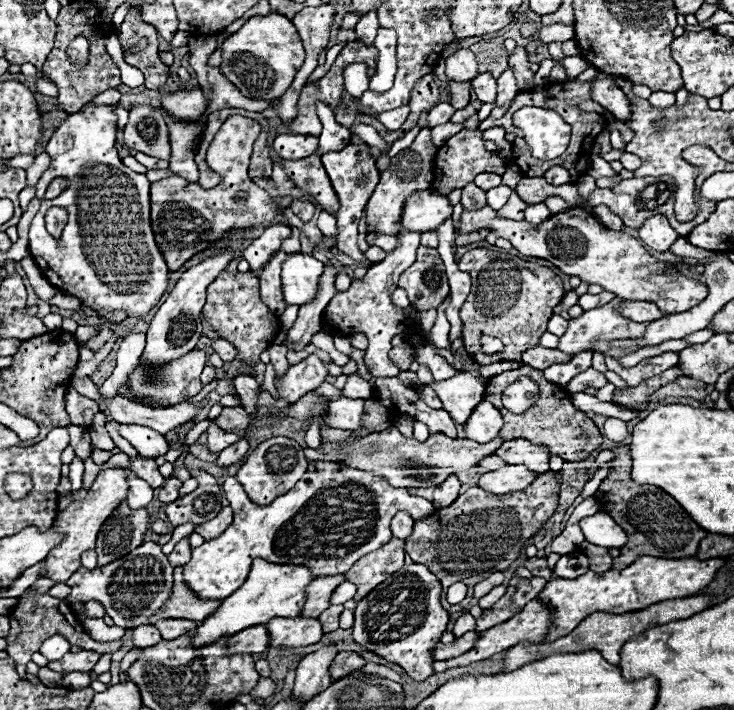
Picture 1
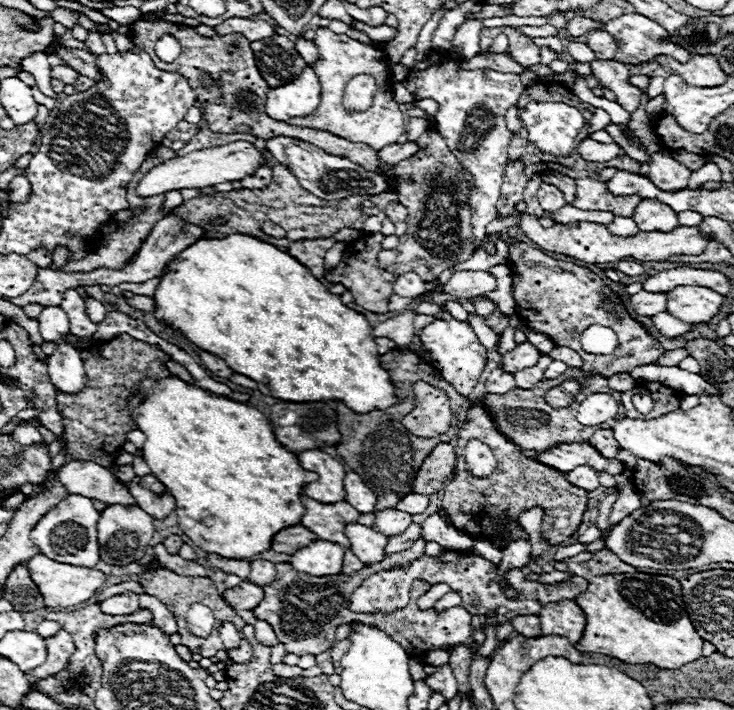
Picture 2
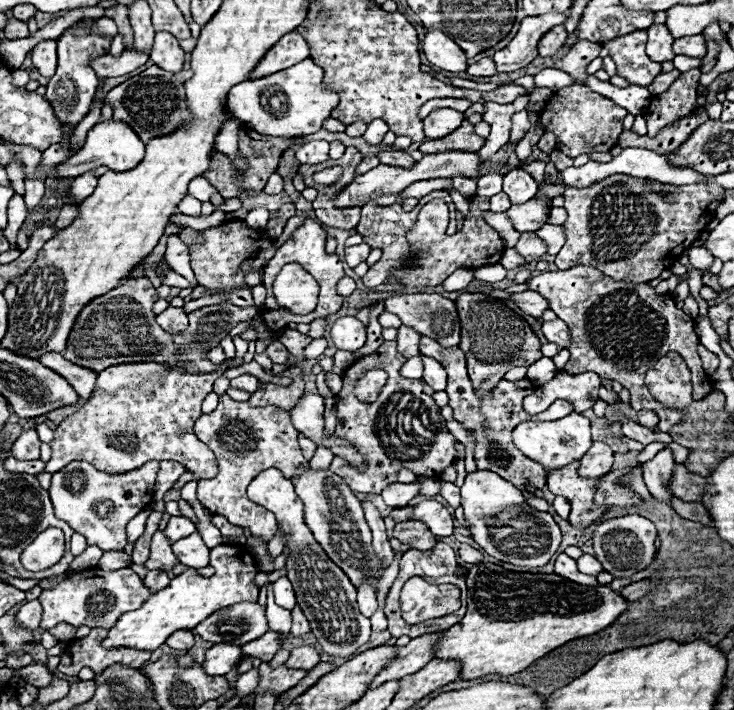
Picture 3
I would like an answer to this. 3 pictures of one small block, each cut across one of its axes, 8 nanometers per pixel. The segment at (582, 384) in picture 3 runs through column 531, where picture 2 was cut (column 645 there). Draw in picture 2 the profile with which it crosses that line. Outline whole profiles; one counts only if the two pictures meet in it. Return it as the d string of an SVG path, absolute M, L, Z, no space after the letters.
M634 394L632 402L638 408L638 412L642 412L642 414L646 414L646 412L652 410L652 398L646 396L646 394Z

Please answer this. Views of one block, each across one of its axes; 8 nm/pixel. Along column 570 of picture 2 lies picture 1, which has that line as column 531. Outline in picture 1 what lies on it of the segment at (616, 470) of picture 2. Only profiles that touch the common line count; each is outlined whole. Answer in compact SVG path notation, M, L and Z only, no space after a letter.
M508 440L496 450L496 456L508 464L524 464L528 470L538 474L550 470L548 448L540 448L540 444L528 444L528 440Z

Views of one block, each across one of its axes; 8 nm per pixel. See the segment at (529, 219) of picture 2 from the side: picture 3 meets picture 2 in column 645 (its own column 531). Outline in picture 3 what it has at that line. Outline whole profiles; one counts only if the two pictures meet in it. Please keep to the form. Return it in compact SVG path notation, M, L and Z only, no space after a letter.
M524 232L524 234L520 234L514 250L516 250L526 262L532 262L532 260L538 260L540 256L546 254L546 244L544 244L534 232Z

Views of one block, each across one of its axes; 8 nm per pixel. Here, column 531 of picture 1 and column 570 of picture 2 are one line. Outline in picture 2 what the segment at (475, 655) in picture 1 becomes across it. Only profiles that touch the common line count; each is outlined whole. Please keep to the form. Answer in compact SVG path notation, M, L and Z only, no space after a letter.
M572 600L554 602L554 604L548 604L540 612L540 626L542 626L544 636L558 634L572 640L572 644L578 644L580 638L584 636L586 616L580 610L580 606Z

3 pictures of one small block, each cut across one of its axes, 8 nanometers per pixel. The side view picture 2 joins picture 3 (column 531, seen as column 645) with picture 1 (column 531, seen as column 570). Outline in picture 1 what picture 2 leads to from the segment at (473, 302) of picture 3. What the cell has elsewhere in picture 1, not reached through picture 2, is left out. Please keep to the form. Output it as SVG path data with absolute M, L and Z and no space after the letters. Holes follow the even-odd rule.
M476 248L466 252L458 268L472 276L472 292L460 308L462 318L462 340L468 354L482 366L494 362L518 362L520 356L528 348L536 348L540 344L540 336L546 332L546 324L554 314L554 308L564 298L562 280L546 266L538 266L534 262L524 262L516 256L508 260L492 260L484 248ZM490 334L504 342L504 350L494 356L486 356L480 352L480 336Z

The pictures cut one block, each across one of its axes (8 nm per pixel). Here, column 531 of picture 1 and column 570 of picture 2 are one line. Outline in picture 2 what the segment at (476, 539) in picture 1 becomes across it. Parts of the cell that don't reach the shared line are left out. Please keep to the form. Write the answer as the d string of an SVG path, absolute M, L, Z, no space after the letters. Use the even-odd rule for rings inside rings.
M480 402L468 410L468 418L458 430L458 438L460 440L456 442L456 448L454 448L456 472L450 484L446 486L446 492L442 498L442 508L448 512L448 518L454 528L458 528L464 534L474 536L476 540L498 538L500 542L504 542L504 548L506 548L510 542L518 538L530 540L528 532L520 526L520 516L524 510L538 506L544 512L542 514L542 536L546 538L548 546L562 546L572 538L572 534L578 530L582 516L586 512L588 498L582 488L574 488L572 484L568 484L568 480L564 480L564 474L556 472L554 468L546 468L544 464L536 464L536 460L524 456L518 446L508 442L498 432L498 428L494 426L494 422L490 420L490 416L486 414ZM470 438L478 438L480 442L488 444L496 456L498 468L488 478L474 480L474 478L464 476L462 452ZM504 520L518 522L518 526L510 532L510 542L504 540L504 526L502 526Z

